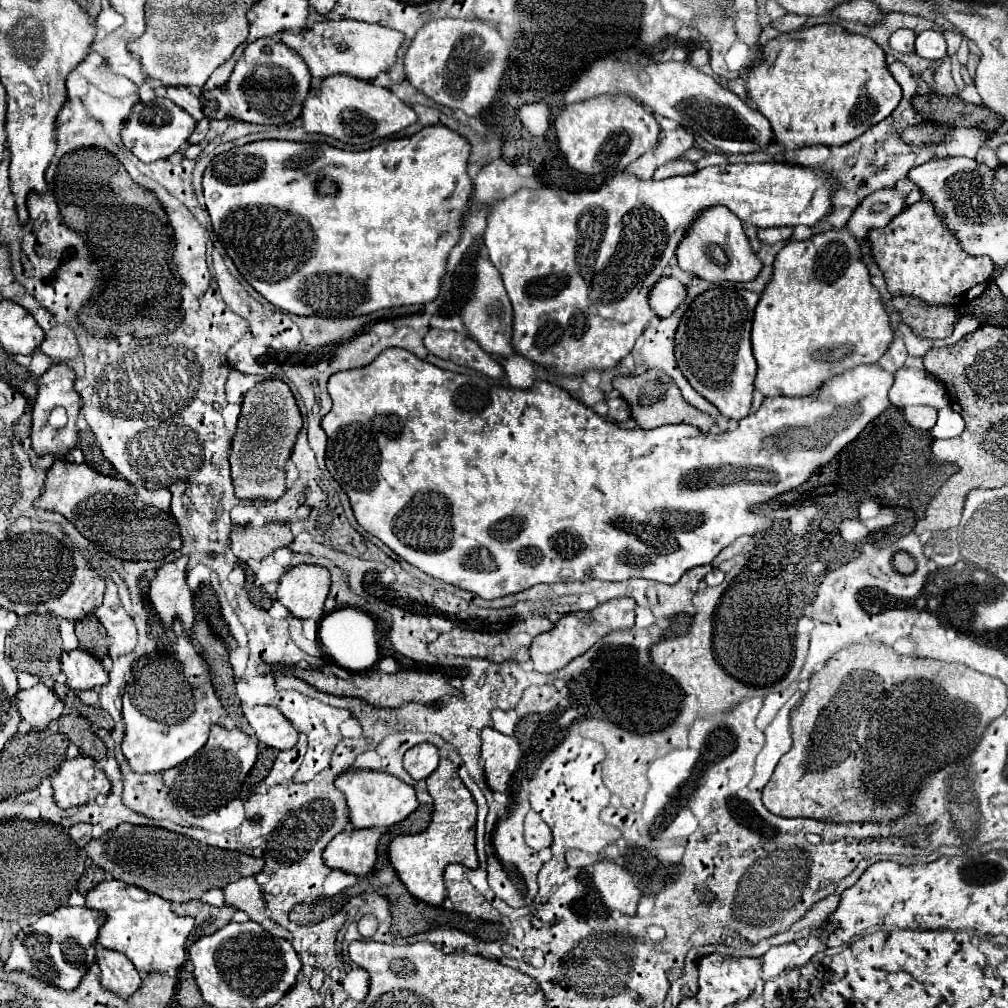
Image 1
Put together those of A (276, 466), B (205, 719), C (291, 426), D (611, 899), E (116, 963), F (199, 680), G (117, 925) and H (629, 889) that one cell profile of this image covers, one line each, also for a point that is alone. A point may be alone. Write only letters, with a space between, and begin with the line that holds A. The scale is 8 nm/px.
A C
B F
D H
E
G

